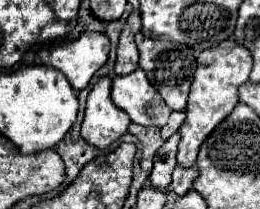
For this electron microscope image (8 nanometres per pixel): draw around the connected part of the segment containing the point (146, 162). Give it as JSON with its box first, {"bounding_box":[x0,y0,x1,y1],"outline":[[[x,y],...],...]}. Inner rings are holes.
{"bounding_box":[128,125,164,171],"outline":[[[130,125],[128,129],[134,137],[140,139],[142,143],[142,159],[140,159],[140,165],[144,171],[150,171],[152,169],[152,157],[154,153],[164,145],[162,137],[160,137],[160,129],[158,127],[142,127],[142,125]]]}

